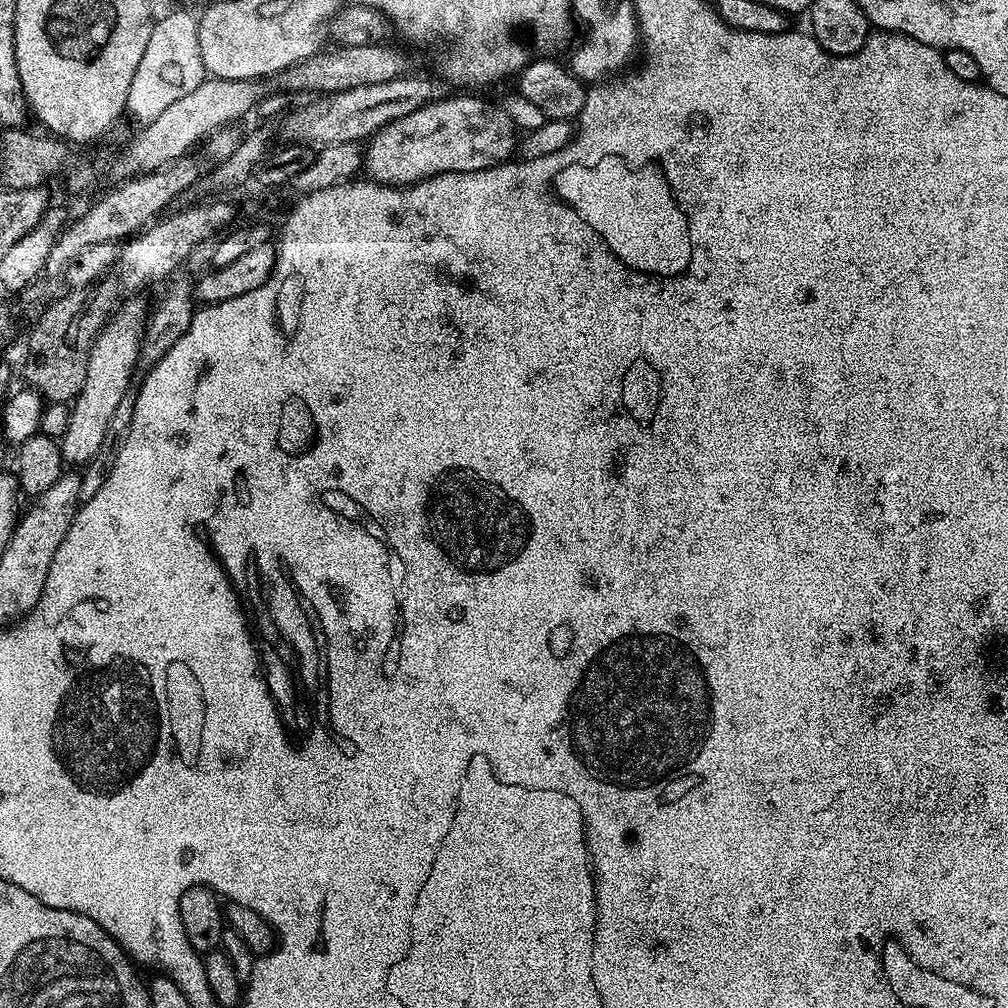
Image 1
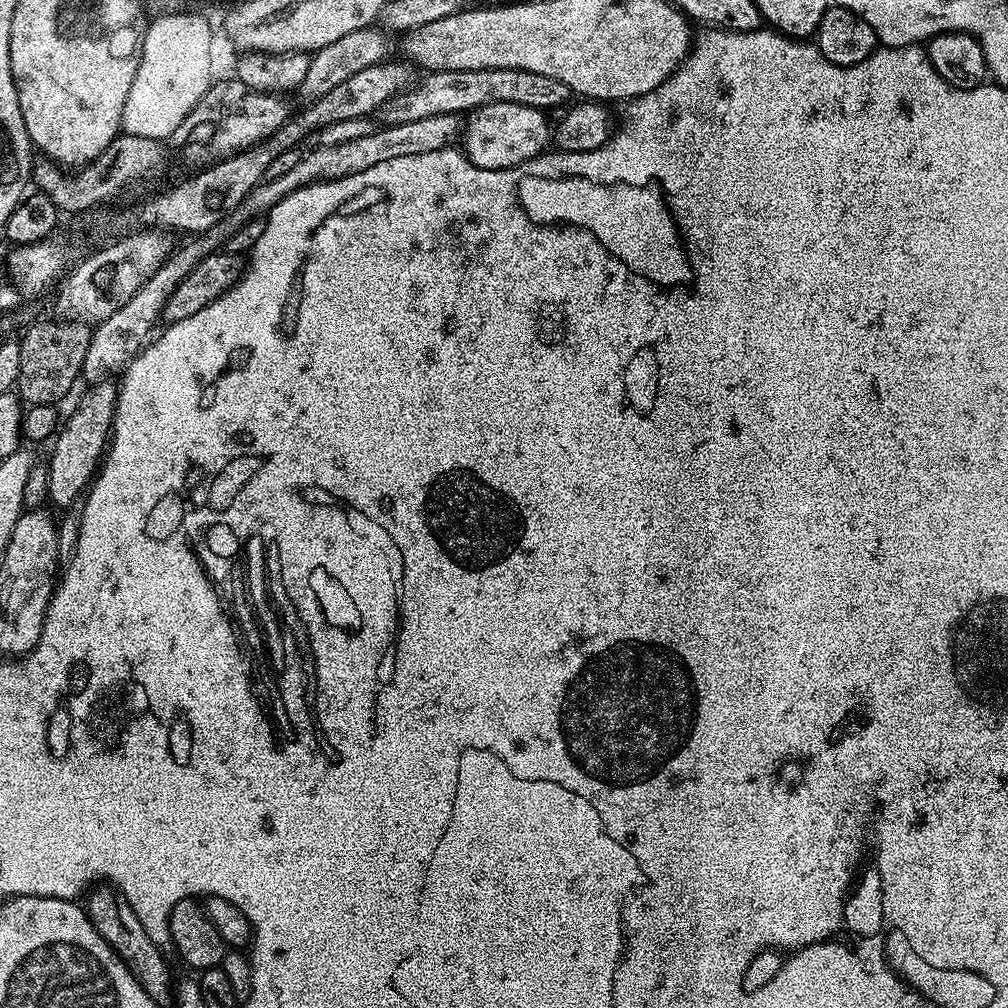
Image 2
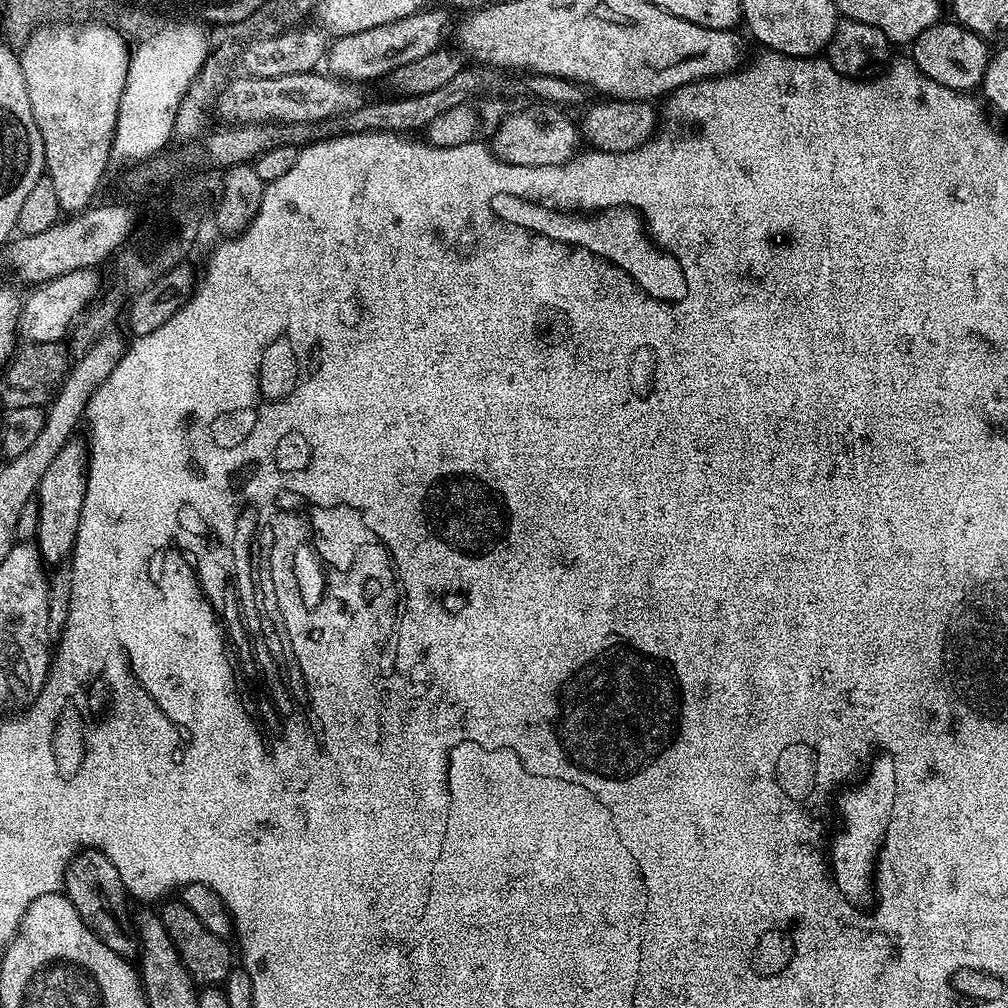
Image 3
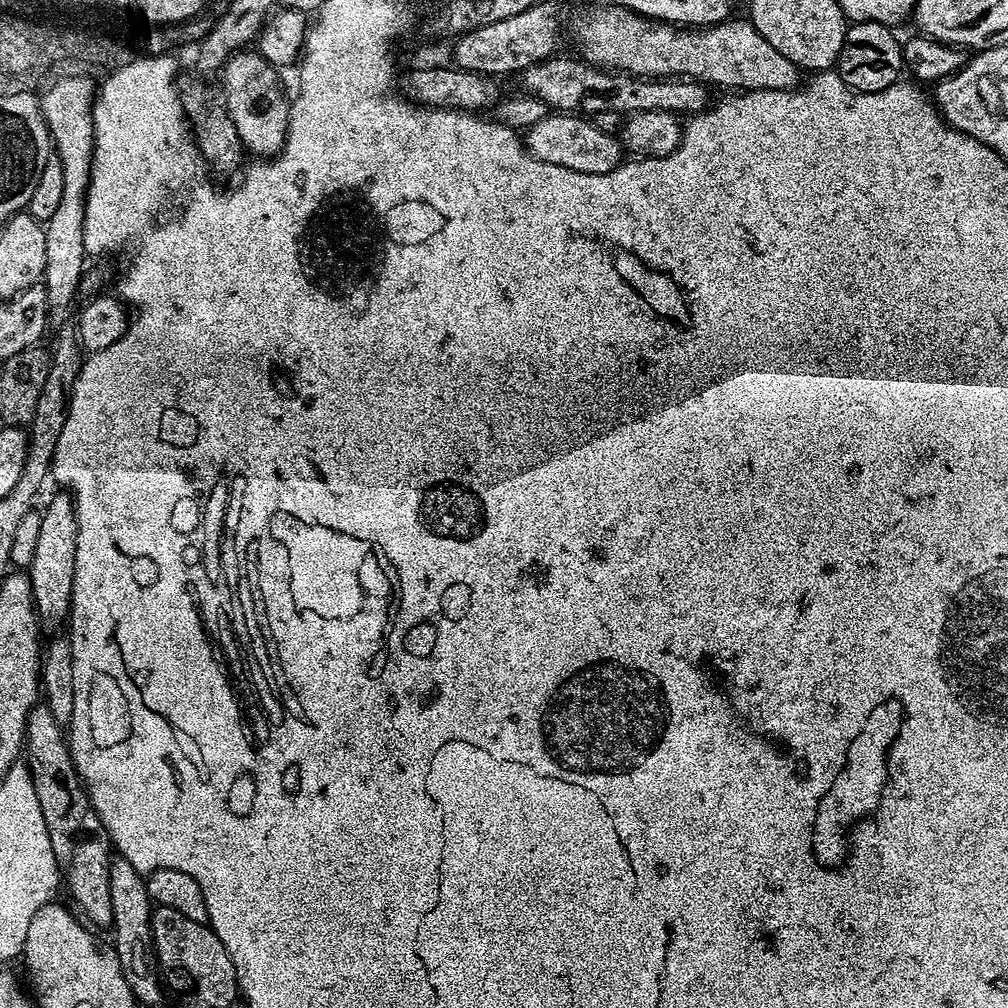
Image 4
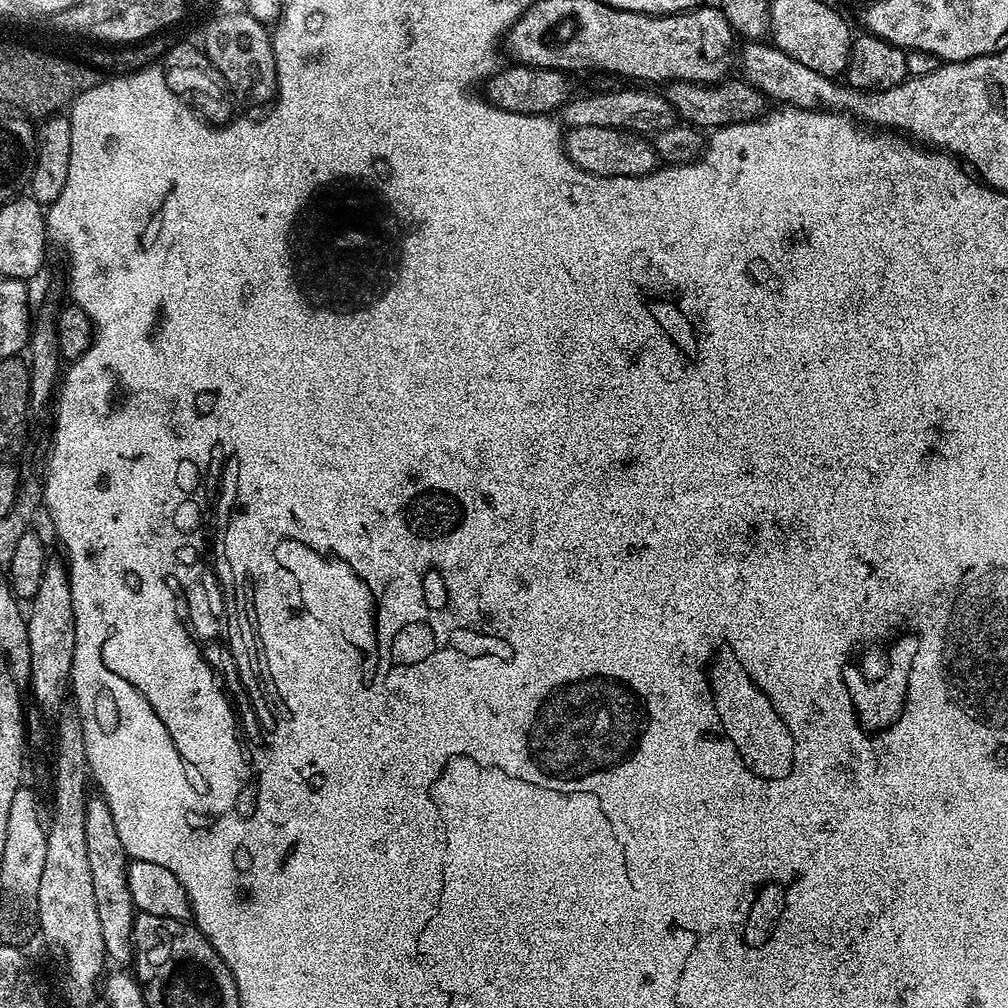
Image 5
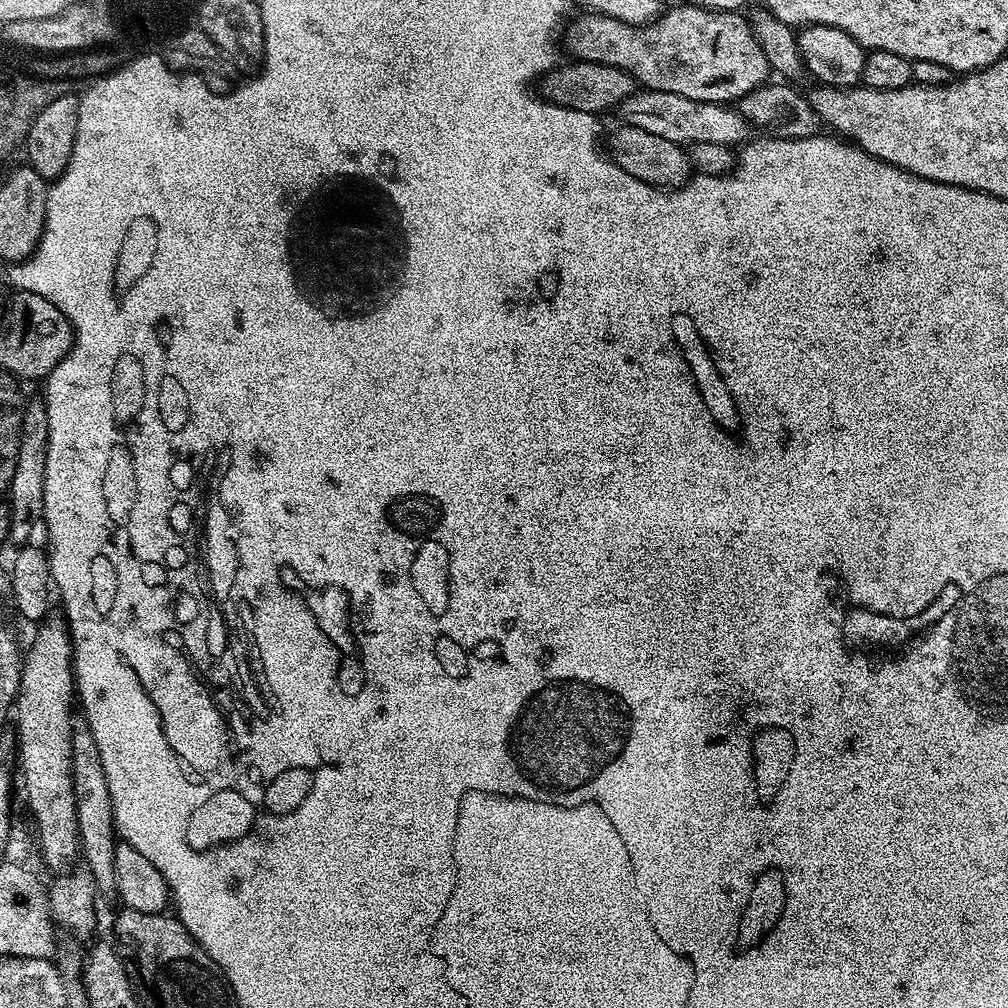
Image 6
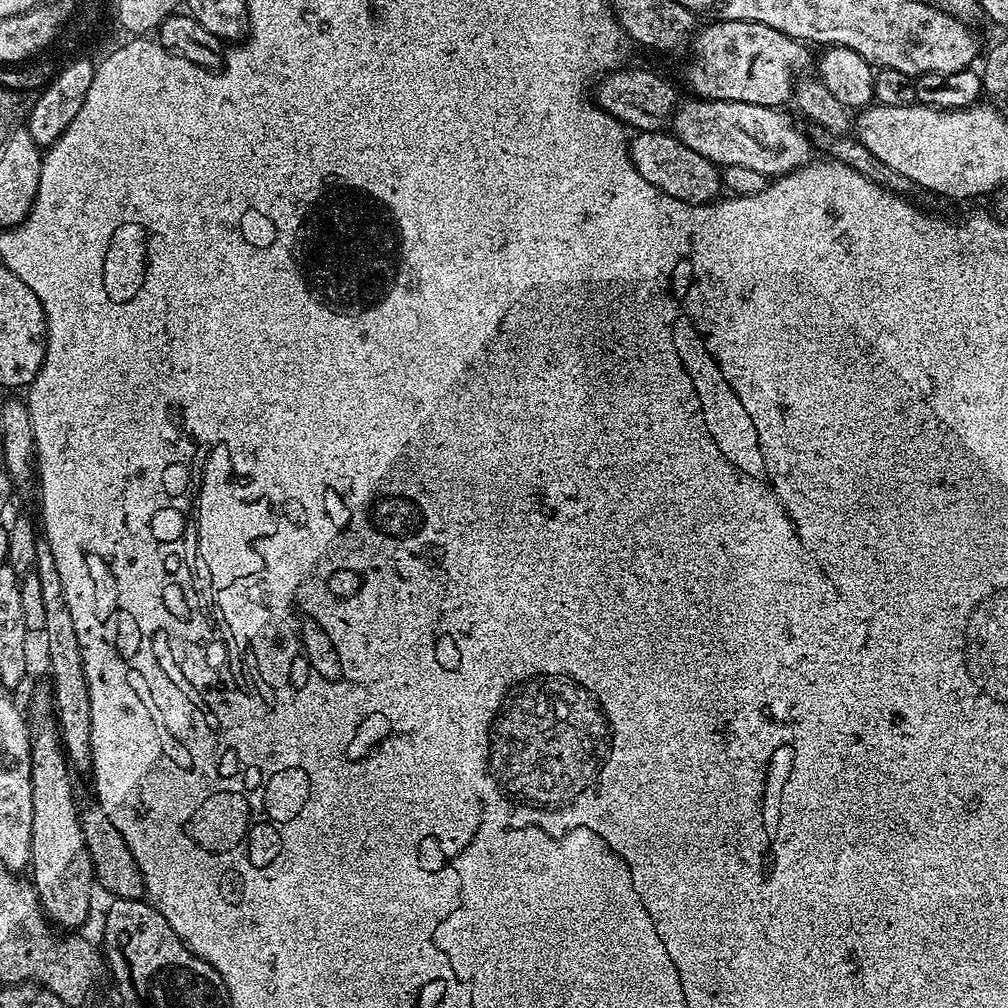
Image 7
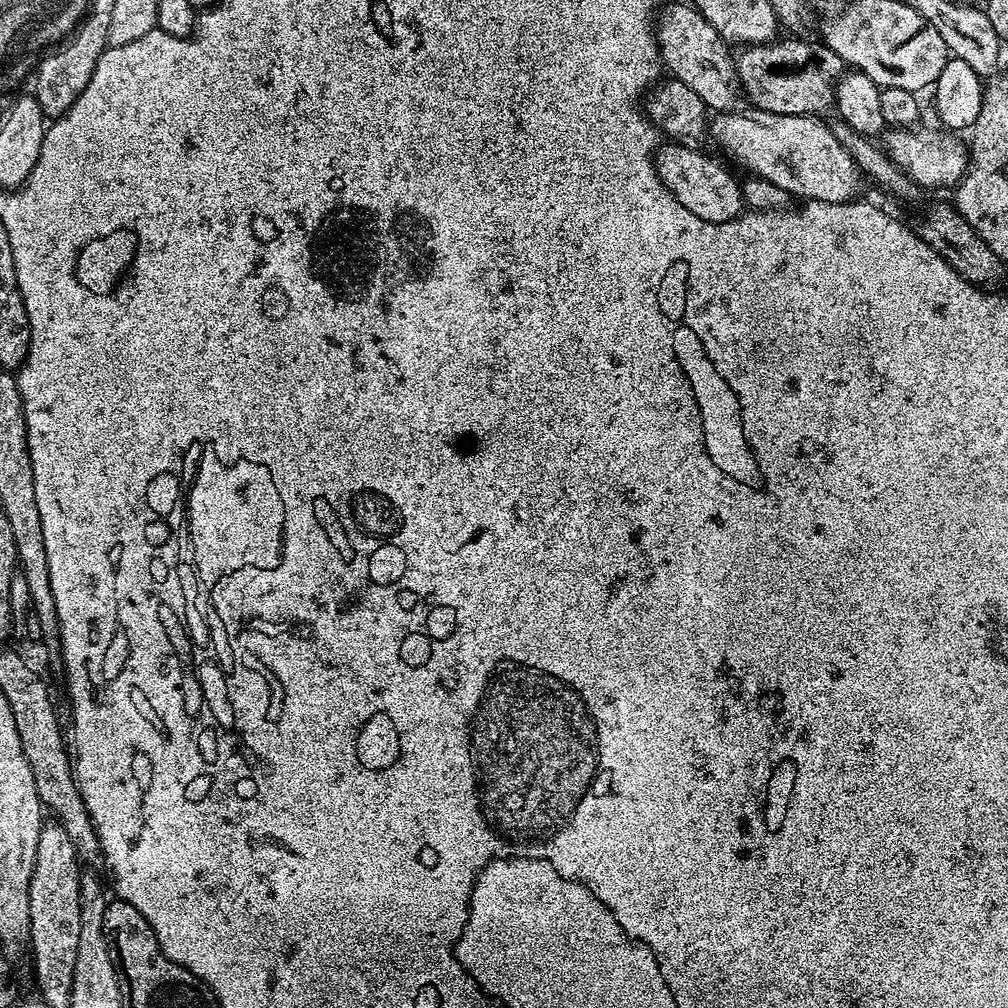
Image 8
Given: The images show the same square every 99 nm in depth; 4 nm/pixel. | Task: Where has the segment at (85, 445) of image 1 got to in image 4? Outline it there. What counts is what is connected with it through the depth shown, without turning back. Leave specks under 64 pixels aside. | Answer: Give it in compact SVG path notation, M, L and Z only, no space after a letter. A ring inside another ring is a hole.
M67 491L60 493L42 508L42 526L38 530L38 546L34 549L34 562L26 570L32 583L34 606L45 633L55 633L60 623L69 619L72 611L72 591L74 590L74 566L78 554L78 522L76 502Z

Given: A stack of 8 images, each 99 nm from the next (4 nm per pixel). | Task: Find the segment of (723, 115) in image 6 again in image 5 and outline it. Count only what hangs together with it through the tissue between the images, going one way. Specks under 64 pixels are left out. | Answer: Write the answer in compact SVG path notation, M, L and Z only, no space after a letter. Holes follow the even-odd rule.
M642 86L616 88L613 92L592 92L589 96L573 98L558 110L561 125L568 128L578 126L602 126L603 128L625 128L627 132L655 134L677 123L676 112L670 102L656 90L647 90Z

